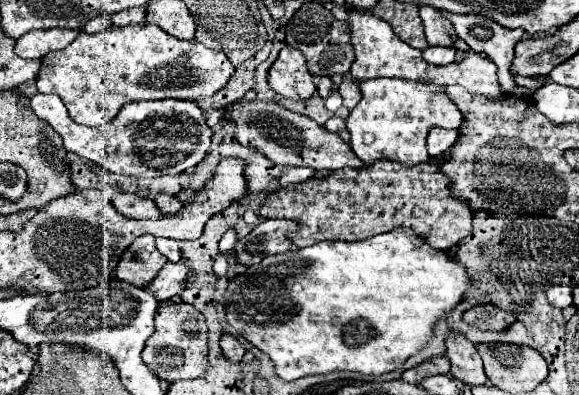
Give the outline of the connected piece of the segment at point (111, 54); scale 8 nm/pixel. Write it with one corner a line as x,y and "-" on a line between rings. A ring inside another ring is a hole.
129,24
129,26
109,26
103,32
87,34
79,32
77,38
63,50
49,52
41,60
41,70
37,76
37,90
45,94
61,96
63,104
69,110
69,116
83,126
103,126
111,122
117,112
137,100
163,100
163,98
179,98
179,100
197,100
207,98
219,92
227,80
233,76
235,66
229,58
219,52
205,48
197,40
179,40
171,38
157,24

